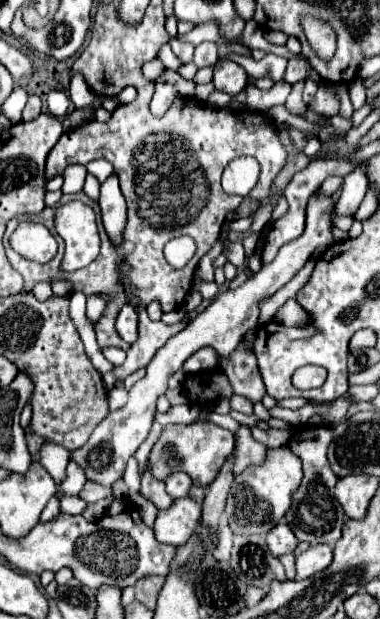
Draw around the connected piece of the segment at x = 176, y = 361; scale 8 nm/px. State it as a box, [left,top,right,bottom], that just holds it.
[72,191,334,485]

